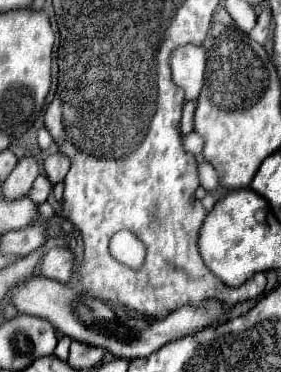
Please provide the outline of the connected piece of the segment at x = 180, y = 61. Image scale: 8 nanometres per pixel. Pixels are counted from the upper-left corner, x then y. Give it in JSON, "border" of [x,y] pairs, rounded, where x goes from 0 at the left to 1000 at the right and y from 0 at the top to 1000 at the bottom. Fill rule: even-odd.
{"border":[[[641,124],[605,151],[612,215],[662,253],[662,269],[698,269],[726,226],[733,129],[726,124]]]}

